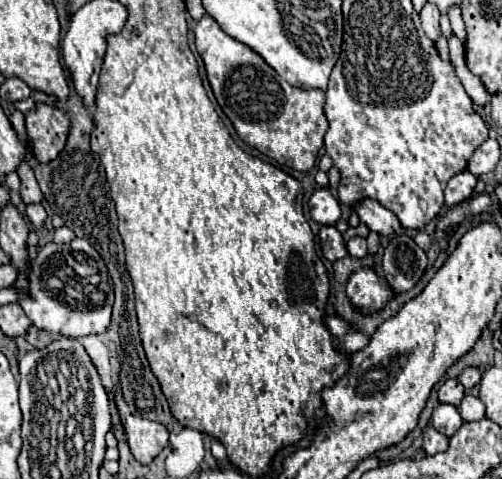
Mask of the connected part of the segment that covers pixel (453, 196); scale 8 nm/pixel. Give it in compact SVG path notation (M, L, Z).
M468 169L462 171L462 173L458 173L456 177L452 177L448 181L446 189L444 189L444 193L446 193L446 205L452 207L452 205L458 205L464 199L468 199L470 193L474 191L474 187L476 187L476 181L478 179Z

